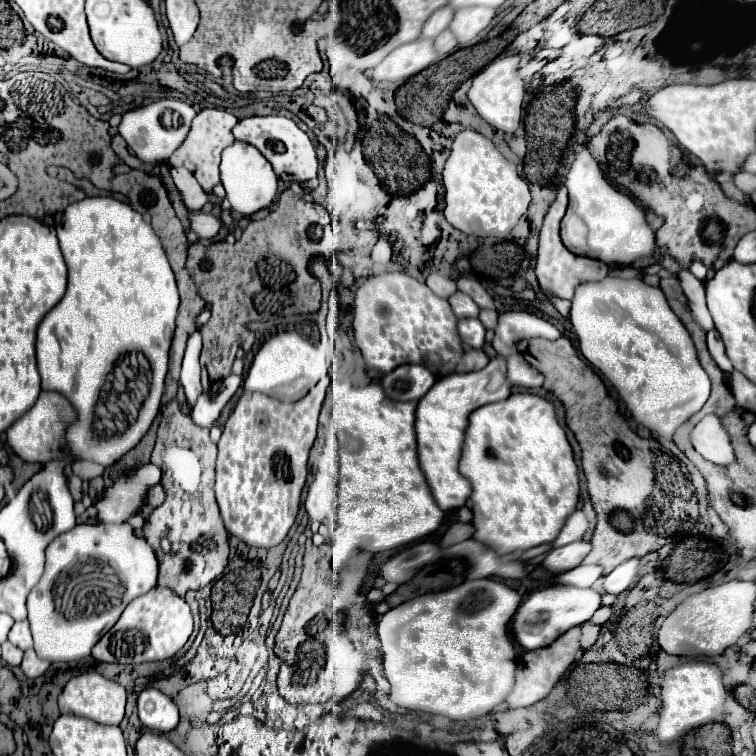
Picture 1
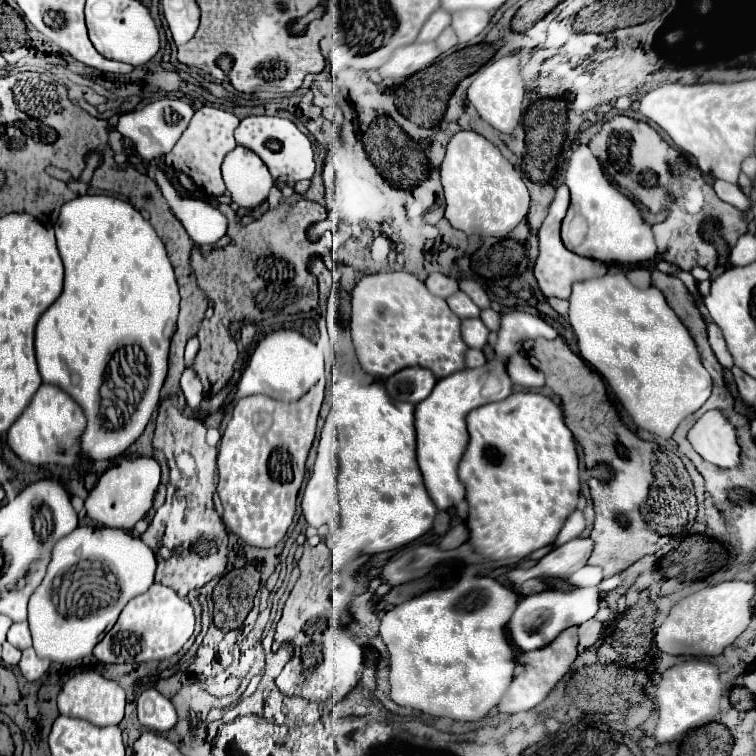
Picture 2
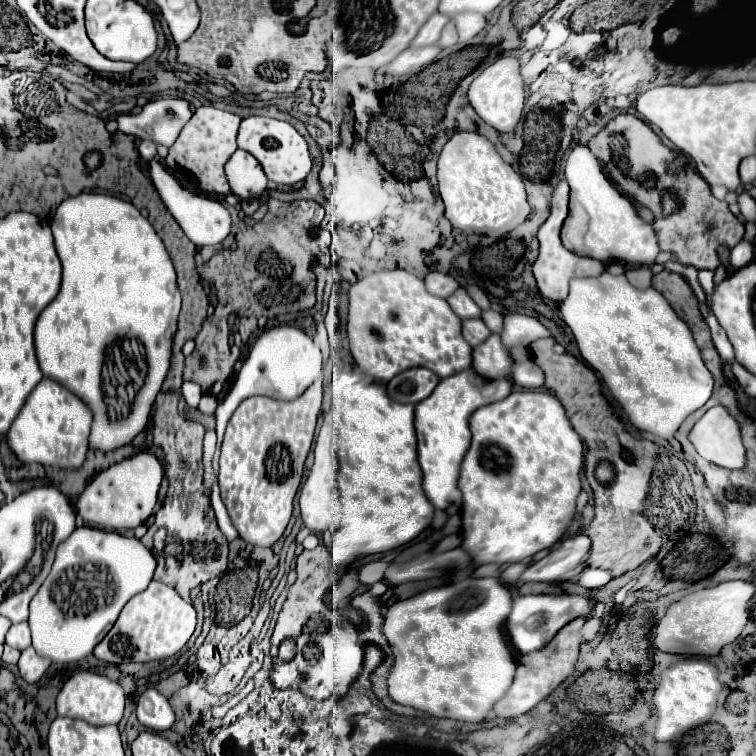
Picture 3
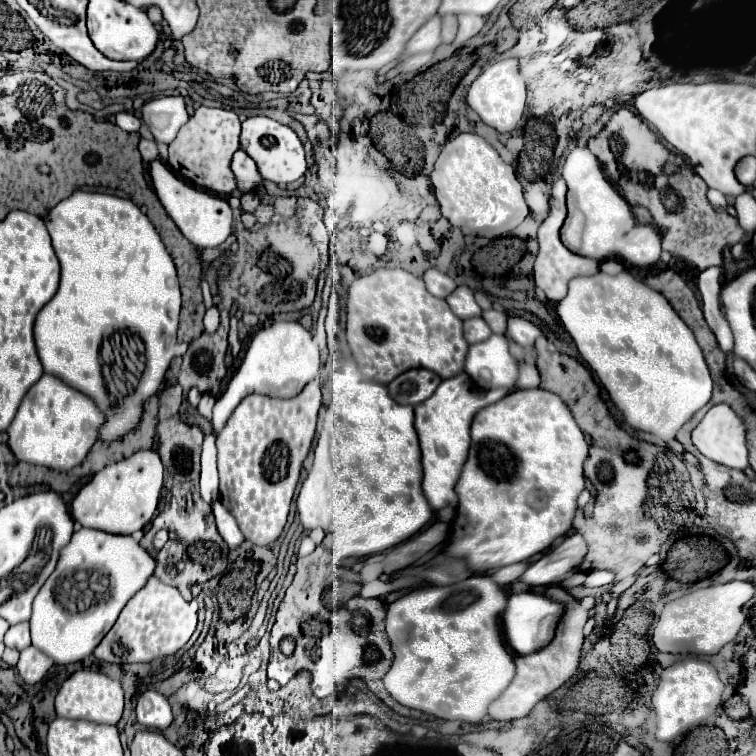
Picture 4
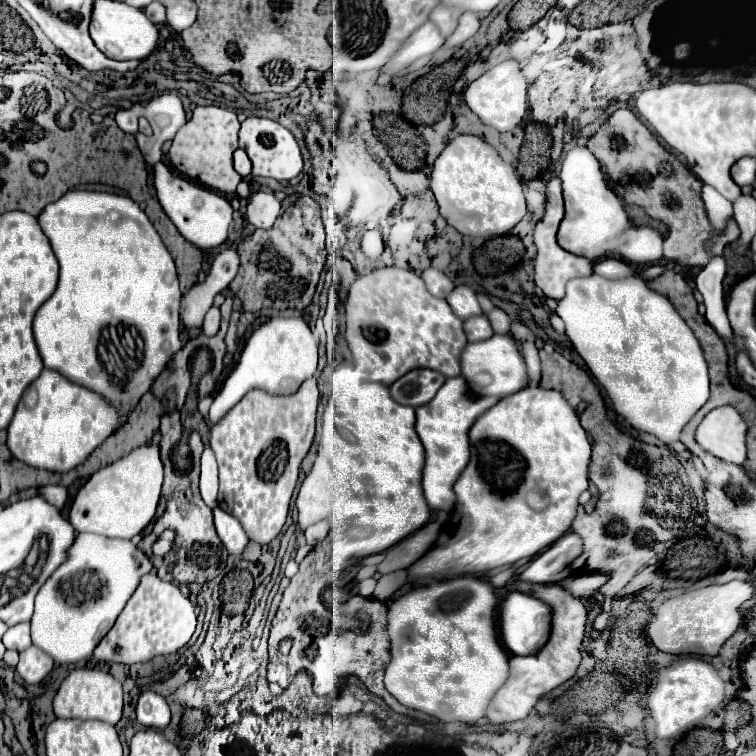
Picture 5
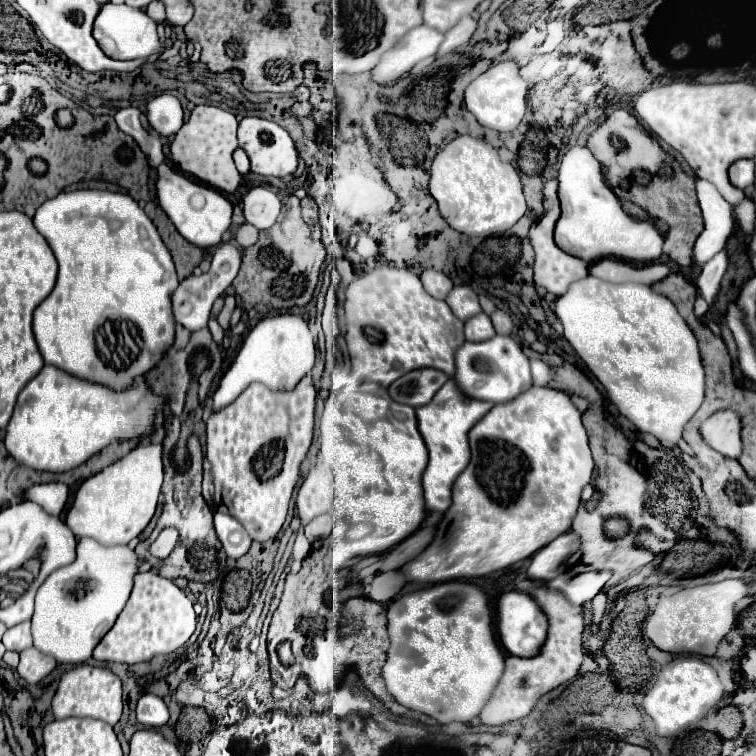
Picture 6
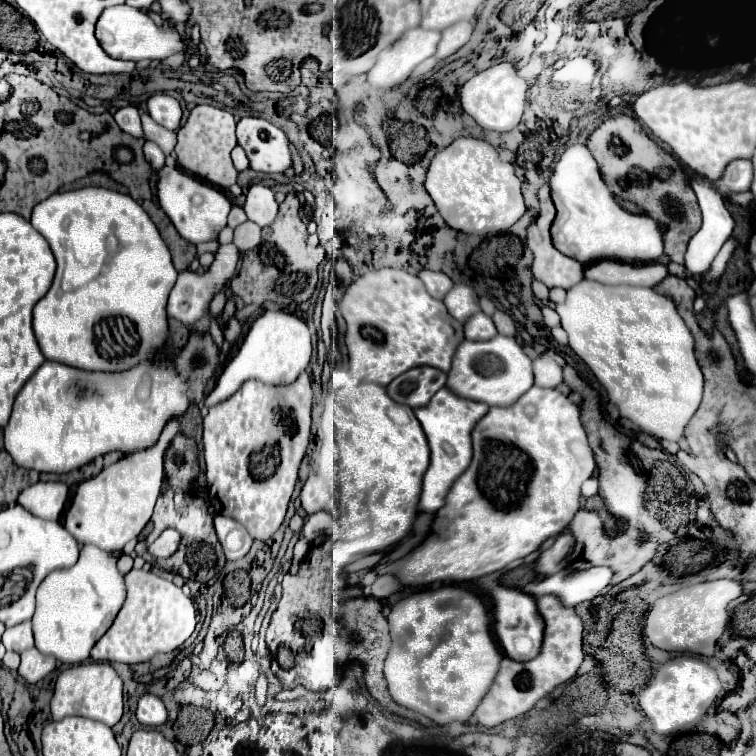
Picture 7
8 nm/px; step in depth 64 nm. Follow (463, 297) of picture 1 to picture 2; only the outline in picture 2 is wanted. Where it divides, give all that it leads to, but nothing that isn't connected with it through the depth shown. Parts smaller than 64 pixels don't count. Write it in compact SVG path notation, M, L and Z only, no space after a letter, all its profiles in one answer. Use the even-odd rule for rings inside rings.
M458 290L456 294L452 294L446 302L448 302L450 310L458 318L476 318L476 316L480 316L480 308L462 290Z

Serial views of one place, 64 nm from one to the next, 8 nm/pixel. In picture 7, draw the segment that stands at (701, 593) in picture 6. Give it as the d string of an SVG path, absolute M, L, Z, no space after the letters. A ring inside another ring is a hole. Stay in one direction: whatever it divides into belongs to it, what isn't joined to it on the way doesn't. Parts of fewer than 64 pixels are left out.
M714 580L714 582L702 582L680 588L668 596L658 598L654 606L646 612L644 634L656 648L662 650L694 654L692 648L694 644L698 644L700 656L712 656L718 638L722 636L722 632L730 622L728 604L736 600L740 594L742 594L742 584L736 580Z

